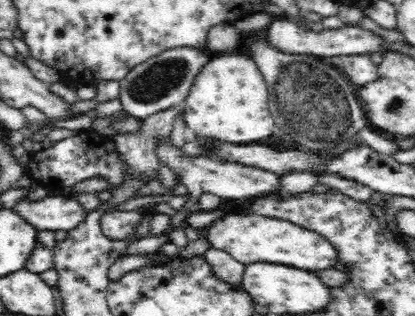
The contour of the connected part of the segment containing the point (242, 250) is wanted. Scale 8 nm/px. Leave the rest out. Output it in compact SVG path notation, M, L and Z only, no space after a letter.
M252 212L226 213L212 222L205 234L210 247L230 253L232 258L247 266L249 263L282 263L314 273L328 268L339 268L337 251L326 238L286 218L271 218Z

